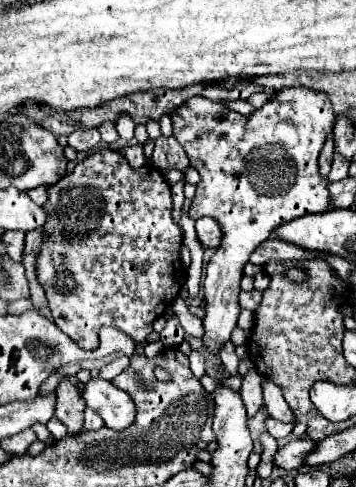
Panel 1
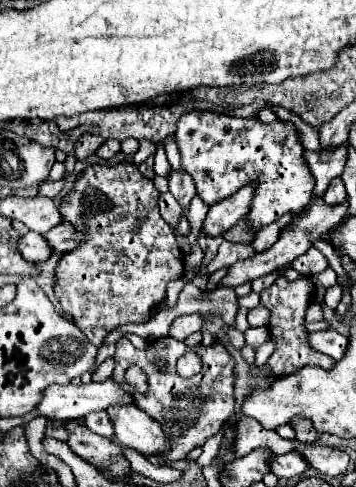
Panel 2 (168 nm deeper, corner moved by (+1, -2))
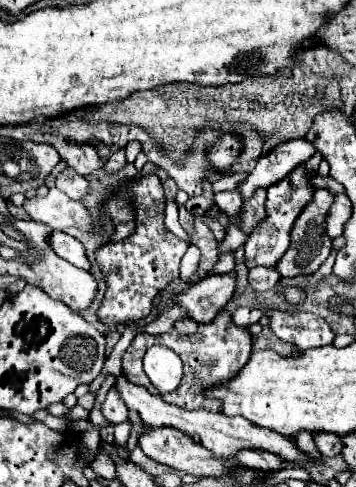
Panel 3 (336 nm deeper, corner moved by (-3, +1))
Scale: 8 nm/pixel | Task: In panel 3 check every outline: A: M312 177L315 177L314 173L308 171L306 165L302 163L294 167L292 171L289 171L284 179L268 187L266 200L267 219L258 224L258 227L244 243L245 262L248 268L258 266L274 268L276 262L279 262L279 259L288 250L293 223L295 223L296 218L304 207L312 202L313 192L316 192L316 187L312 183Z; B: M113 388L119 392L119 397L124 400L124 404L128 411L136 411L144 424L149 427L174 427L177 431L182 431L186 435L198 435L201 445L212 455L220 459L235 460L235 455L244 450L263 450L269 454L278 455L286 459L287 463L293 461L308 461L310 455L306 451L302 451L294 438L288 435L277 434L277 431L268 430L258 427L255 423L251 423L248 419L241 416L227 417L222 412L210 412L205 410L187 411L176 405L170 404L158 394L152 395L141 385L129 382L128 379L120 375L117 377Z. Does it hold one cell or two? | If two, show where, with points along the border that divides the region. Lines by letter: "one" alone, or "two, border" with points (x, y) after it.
A: one
B: one

